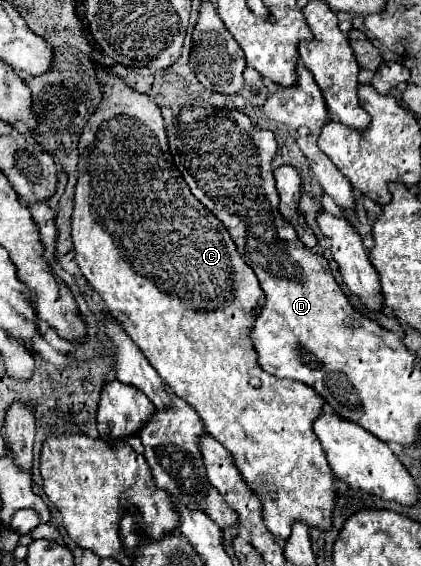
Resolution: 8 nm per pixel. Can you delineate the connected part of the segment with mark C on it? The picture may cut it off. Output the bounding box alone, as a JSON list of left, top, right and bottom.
[72,69,334,539]

